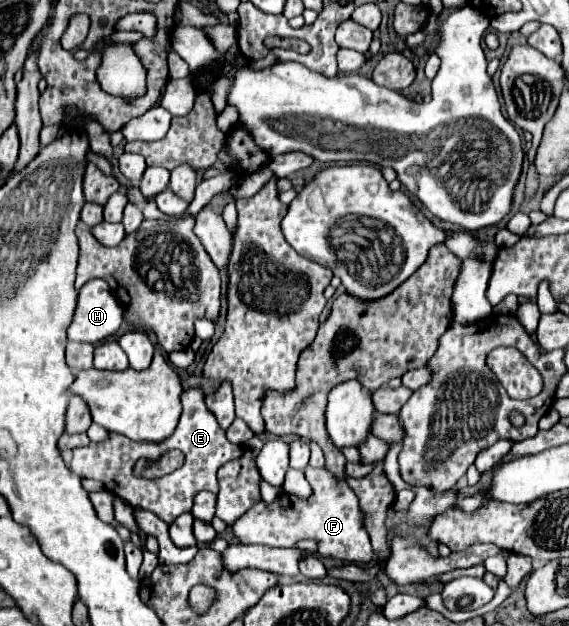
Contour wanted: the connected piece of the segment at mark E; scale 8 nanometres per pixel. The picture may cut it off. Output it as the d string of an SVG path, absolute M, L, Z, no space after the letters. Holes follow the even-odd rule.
M192 388L184 392L184 408L180 414L180 422L168 440L164 440L162 444L138 444L138 442L126 440L126 436L108 432L108 438L102 440L100 444L90 442L88 446L74 448L70 470L80 478L100 480L108 492L114 492L118 498L126 500L132 508L150 510L166 524L172 524L172 520L176 520L182 512L190 512L192 498L196 492L202 492L202 490L208 490L214 494L218 492L218 484L216 484L218 468L228 460L238 458L240 454L242 454L242 448L226 440L224 430L218 426L214 416L206 410L204 394L198 388ZM174 448L182 450L186 456L186 462L182 468L158 480L142 480L132 476L132 466L136 460L140 458L156 460L158 456L164 456L168 450L174 450Z

